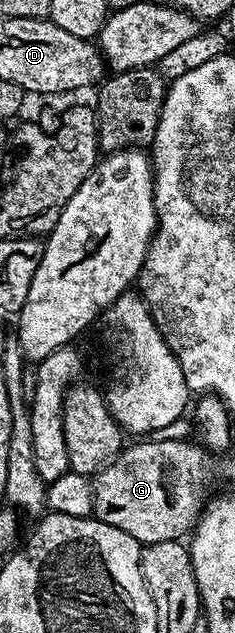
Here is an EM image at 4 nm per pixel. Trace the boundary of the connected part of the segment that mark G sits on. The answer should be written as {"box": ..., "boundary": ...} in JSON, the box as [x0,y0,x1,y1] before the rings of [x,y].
{"box":[91,436,211,547],"boundary":[[[167,436],[139,440],[136,441],[139,442],[136,446],[128,445],[104,470],[94,475],[91,488],[95,505],[94,517],[105,524],[113,524],[113,528],[121,528],[121,532],[129,532],[129,536],[133,536],[133,540],[137,540],[144,547],[158,542],[186,539],[194,531],[195,523],[198,522],[205,505],[203,489],[207,486],[207,473],[211,470],[211,462],[207,459],[208,451],[194,441],[182,442],[179,438],[163,437]]]}

